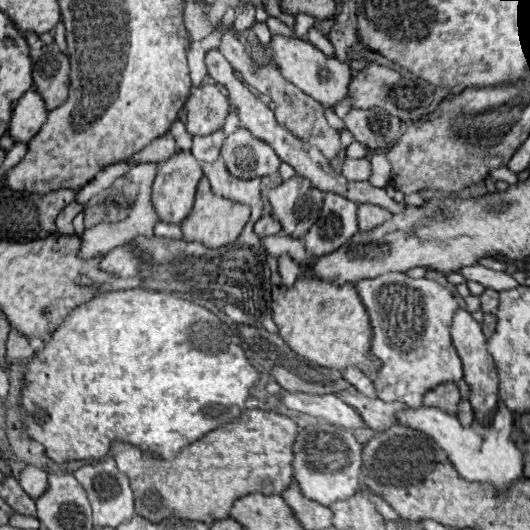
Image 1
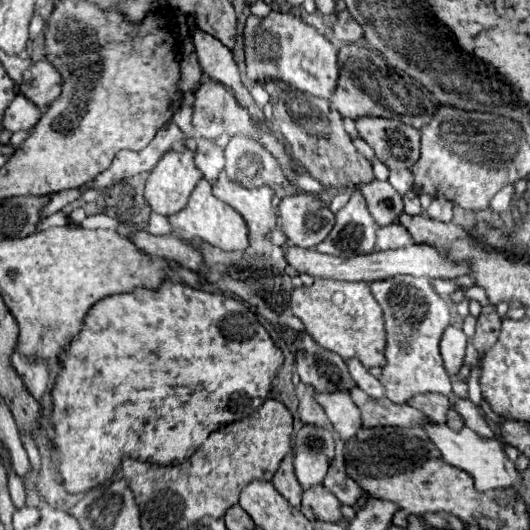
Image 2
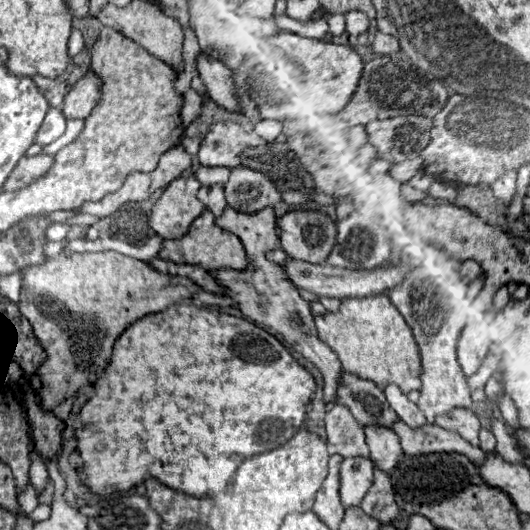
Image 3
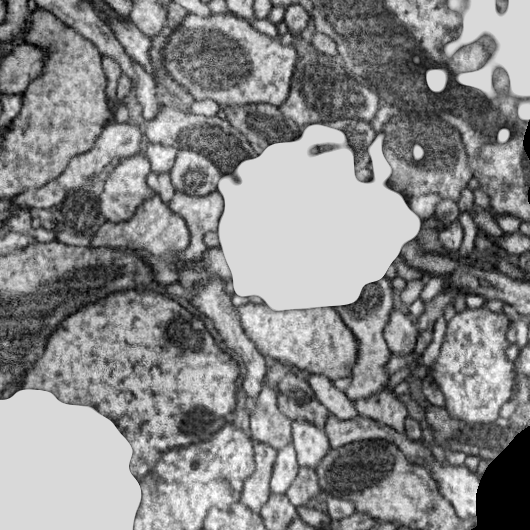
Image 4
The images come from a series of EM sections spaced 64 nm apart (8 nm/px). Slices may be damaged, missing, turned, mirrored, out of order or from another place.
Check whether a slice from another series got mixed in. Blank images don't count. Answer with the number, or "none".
none

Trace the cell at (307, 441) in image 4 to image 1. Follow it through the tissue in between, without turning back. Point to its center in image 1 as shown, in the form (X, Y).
(327, 407)

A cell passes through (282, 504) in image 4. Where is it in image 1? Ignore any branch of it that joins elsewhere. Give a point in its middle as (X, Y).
(357, 516)

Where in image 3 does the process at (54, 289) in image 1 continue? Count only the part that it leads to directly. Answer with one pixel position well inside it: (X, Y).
(76, 309)

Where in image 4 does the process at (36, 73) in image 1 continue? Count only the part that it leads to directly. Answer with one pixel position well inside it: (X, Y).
(24, 65)

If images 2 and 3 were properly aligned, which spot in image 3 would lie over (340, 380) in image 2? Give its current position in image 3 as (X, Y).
(377, 407)

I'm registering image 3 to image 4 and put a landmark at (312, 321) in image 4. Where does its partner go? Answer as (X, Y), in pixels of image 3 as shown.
(387, 334)

